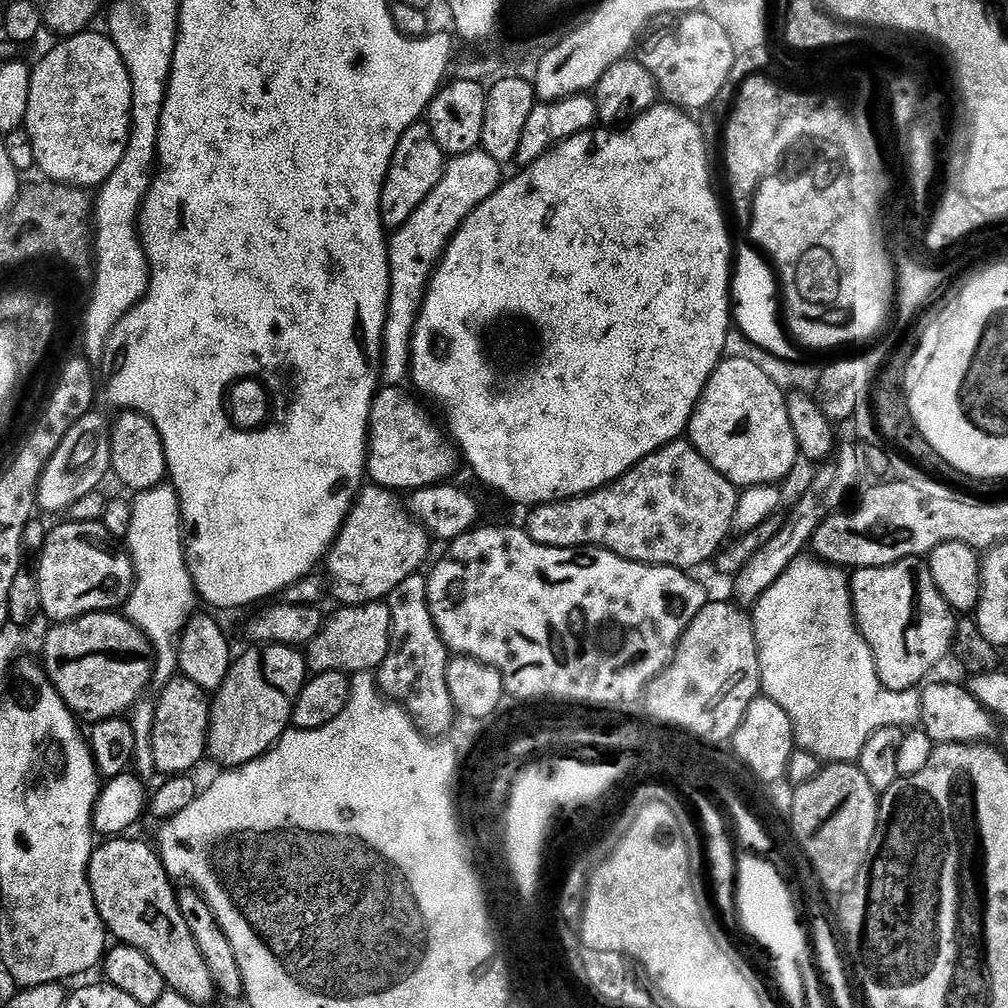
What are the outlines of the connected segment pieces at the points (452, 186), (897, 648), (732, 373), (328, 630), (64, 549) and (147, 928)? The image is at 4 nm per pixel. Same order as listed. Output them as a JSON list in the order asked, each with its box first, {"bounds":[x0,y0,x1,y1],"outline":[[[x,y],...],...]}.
[{"bounds":[382,150,502,386],"outline":[[[483,150],[475,152],[467,152],[466,154],[458,154],[451,157],[444,165],[444,173],[438,182],[438,186],[434,186],[434,190],[430,190],[430,194],[426,194],[426,202],[422,202],[422,206],[418,206],[418,210],[414,210],[414,214],[410,214],[410,218],[406,218],[406,222],[401,228],[395,229],[391,233],[388,240],[388,261],[390,262],[390,298],[388,299],[388,317],[386,318],[386,326],[384,327],[384,342],[382,345],[382,380],[388,386],[400,386],[409,379],[410,376],[410,349],[412,347],[412,329],[416,326],[416,318],[420,310],[420,305],[424,298],[424,293],[428,286],[428,281],[432,279],[432,273],[437,271],[440,260],[444,256],[444,251],[448,249],[448,244],[454,238],[454,234],[460,231],[460,227],[466,222],[466,218],[470,218],[470,214],[478,206],[482,206],[482,202],[486,202],[486,198],[490,198],[500,189],[502,183],[502,166],[494,158],[490,158],[490,154],[486,154]]]},{"bounds":[850,558,957,692],"outline":[[[913,558],[910,560],[899,560],[896,564],[890,566],[882,566],[881,568],[858,568],[851,573],[850,587],[852,590],[852,610],[856,614],[856,627],[860,629],[860,633],[866,638],[866,642],[870,646],[870,650],[876,659],[876,672],[880,675],[880,681],[884,683],[885,688],[894,690],[895,692],[907,692],[917,687],[916,683],[923,678],[927,672],[932,672],[944,660],[944,655],[948,656],[952,651],[952,640],[955,638],[955,630],[957,617],[954,615],[948,603],[942,598],[942,594],[938,590],[938,586],[932,577],[932,569],[923,559]]]},{"bounds":[687,356,798,489],"outline":[[[730,356],[721,359],[710,374],[704,393],[688,419],[687,439],[702,454],[702,458],[706,458],[706,462],[710,462],[710,466],[714,466],[714,470],[721,472],[737,489],[763,484],[779,485],[779,480],[786,479],[795,470],[796,460],[798,461],[798,449],[794,430],[790,426],[785,389],[780,389],[768,377],[768,372],[762,365],[755,364],[744,356]]]},{"bounds":[306,603,390,673],"outline":[[[387,603],[354,604],[337,607],[332,617],[321,623],[316,637],[306,645],[306,663],[313,673],[372,672],[380,667],[390,646],[390,610]]]},{"bounds":[34,518,132,622],"outline":[[[75,518],[69,519],[69,524],[60,524],[57,528],[53,527],[49,531],[46,542],[42,546],[42,550],[38,554],[40,565],[34,568],[34,575],[38,582],[38,590],[40,591],[40,607],[41,613],[45,612],[49,616],[49,621],[63,622],[66,620],[77,620],[79,616],[85,616],[91,612],[110,612],[119,609],[121,605],[127,601],[128,594],[132,590],[132,557],[128,555],[127,551],[107,532],[106,526],[100,520],[77,520]]]},{"bounds":[88,839,218,1006],"outline":[[[105,839],[104,845],[101,848],[99,845],[93,851],[92,860],[88,864],[88,881],[105,929],[119,943],[142,950],[142,954],[146,954],[146,958],[158,966],[158,974],[162,974],[165,985],[171,991],[182,994],[193,1006],[200,1006],[203,1000],[217,999],[218,993],[216,985],[212,983],[210,970],[194,942],[194,934],[190,934],[190,926],[186,926],[186,918],[182,918],[177,889],[172,889],[173,877],[165,870],[155,847],[150,848],[140,840],[126,839]]]}]

